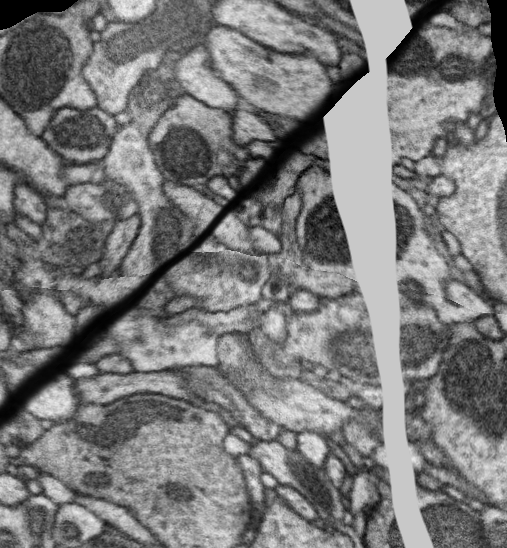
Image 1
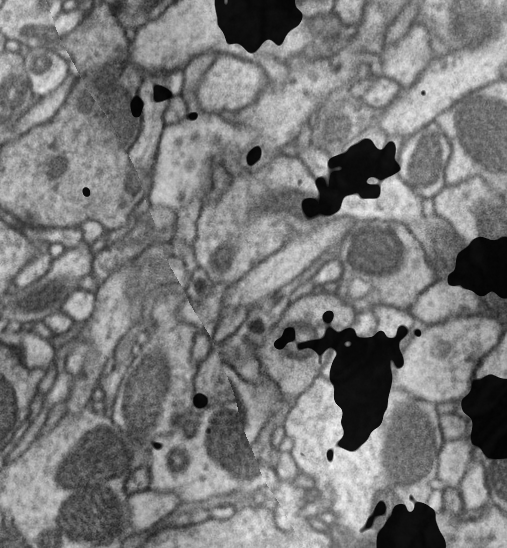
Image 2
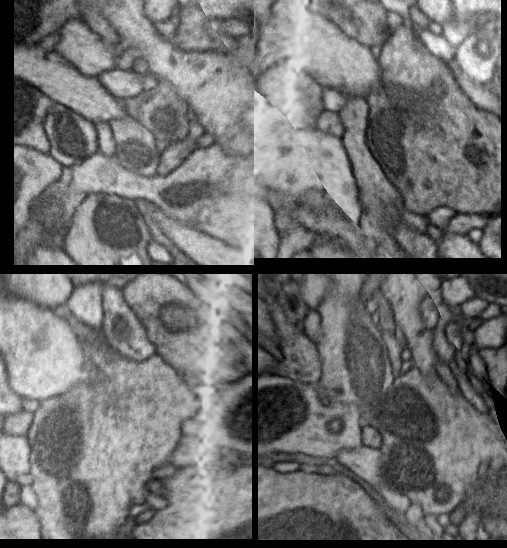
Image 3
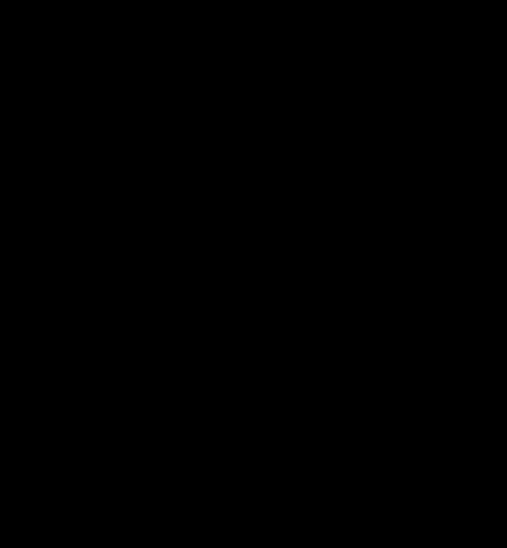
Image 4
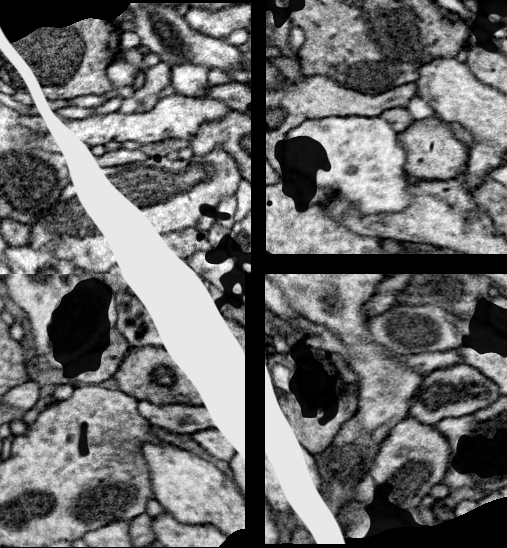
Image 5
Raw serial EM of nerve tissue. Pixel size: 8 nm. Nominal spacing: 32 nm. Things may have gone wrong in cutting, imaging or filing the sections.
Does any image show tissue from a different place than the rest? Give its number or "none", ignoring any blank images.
none

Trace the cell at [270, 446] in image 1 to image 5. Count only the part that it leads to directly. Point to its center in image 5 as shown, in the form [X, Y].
[162, 31]

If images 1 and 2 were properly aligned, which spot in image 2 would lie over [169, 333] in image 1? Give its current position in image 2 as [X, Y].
[193, 164]

